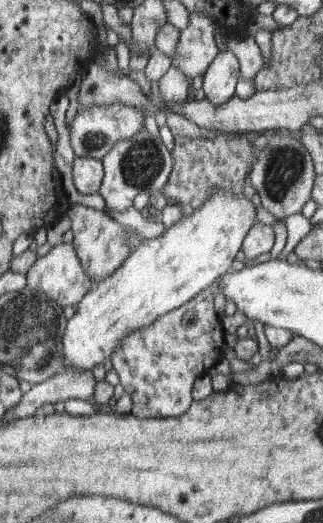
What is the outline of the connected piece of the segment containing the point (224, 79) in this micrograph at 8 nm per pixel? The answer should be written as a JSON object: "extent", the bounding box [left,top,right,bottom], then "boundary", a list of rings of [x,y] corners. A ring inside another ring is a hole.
{"extent":[202,52,238,106],"boundary":[[[219,52],[204,73],[202,89],[208,103],[222,106],[234,97],[238,82],[238,58],[234,52]]]}

